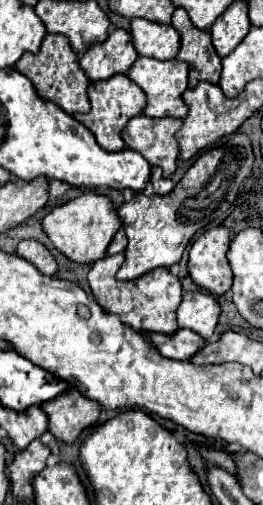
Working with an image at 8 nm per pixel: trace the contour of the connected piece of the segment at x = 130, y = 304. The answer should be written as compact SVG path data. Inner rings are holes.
M116 254L116 256L104 256L92 264L88 272L88 284L96 302L100 302L104 310L120 316L120 320L124 324L130 324L134 330L148 330L148 332L162 332L162 334L176 332L178 330L176 308L182 300L180 280L172 276L168 268L156 268L144 274L142 278L138 278L136 282L134 280L120 282L116 280L116 272L122 266L122 260L124 256Z

